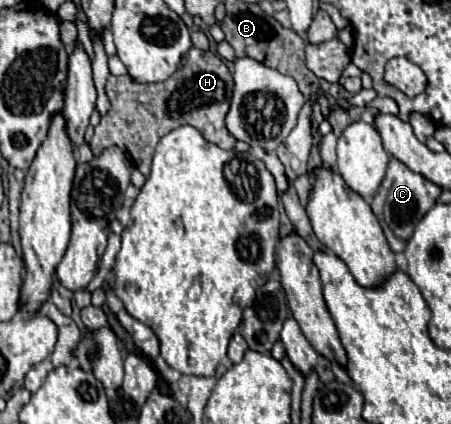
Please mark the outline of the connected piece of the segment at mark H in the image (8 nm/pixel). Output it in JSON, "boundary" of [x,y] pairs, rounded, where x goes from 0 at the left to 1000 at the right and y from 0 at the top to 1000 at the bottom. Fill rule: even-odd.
{"boundary":[[[426,111],[412,158],[404,167],[390,167],[359,196],[315,200],[275,177],[244,177],[235,196],[235,224],[244,233],[244,262],[208,300],[200,351],[208,370],[217,370],[217,361],[248,342],[279,347],[279,356],[297,375],[297,389],[319,417],[333,413],[333,380],[346,337],[390,300],[426,295],[457,323],[457,333],[483,342],[488,351],[514,351],[523,337],[497,295],[514,229],[514,172],[470,120]]]}

